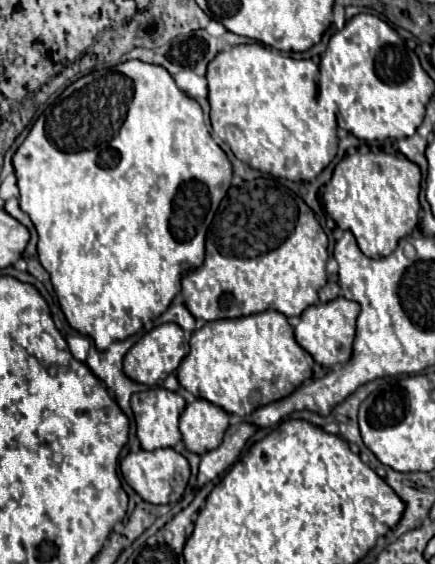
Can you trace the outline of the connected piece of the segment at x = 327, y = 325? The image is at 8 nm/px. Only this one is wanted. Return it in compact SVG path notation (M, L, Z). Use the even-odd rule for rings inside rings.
M343 296L327 302L327 304L313 304L301 314L301 322L295 328L295 340L303 350L307 350L315 362L325 368L335 364L343 364L353 354L353 338L355 338L355 320L359 314L359 304L347 300Z

